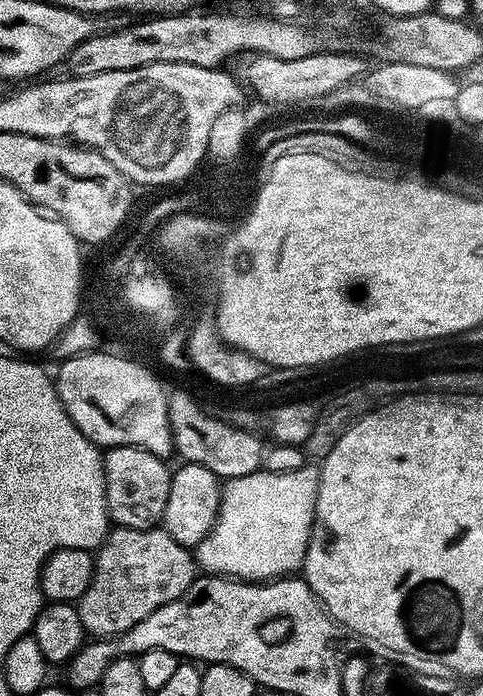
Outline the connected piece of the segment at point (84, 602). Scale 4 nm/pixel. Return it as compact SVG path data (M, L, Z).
M113 527L95 553L94 574L86 594L82 594L76 609L82 618L85 633L92 638L120 636L130 626L142 622L158 606L174 602L192 585L198 575L193 553L182 547L163 527Z

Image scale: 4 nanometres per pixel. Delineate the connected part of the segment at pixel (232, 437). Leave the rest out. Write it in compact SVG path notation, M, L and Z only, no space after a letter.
M188 392L171 393L168 396L168 417L170 418L170 430L172 431L172 446L175 455L181 461L206 466L206 470L214 470L214 474L224 480L233 480L246 474L254 474L261 471L264 463L265 445L260 445L260 440L254 433L248 432L247 427L237 427L235 424L228 424L212 416L211 411L200 409L200 404Z

